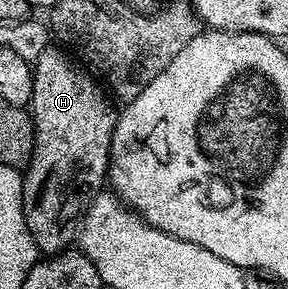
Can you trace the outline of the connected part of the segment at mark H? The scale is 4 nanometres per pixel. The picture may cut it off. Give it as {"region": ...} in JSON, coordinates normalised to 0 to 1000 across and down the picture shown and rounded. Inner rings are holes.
{"region":[[[191,149],[167,152],[163,170],[142,176],[142,190],[115,215],[115,329],[101,388],[122,422],[122,505],[87,585],[94,612],[76,616],[80,775],[101,785],[125,865],[149,882],[215,875],[257,837],[247,830],[274,792],[288,696],[313,682],[316,692],[340,685],[378,612],[385,484],[406,377],[372,353],[375,325],[354,304],[344,311],[326,277],[333,270],[295,246],[292,228],[243,180]]]}

